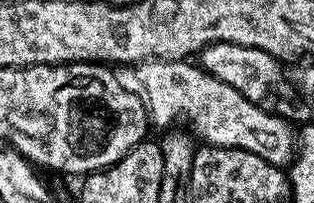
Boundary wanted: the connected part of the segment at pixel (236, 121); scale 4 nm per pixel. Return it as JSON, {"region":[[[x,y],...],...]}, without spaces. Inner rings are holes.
{"region":[[[157,60],[145,63],[143,68],[142,96],[146,101],[151,123],[155,127],[157,124],[163,130],[168,130],[175,125],[172,123],[179,116],[189,116],[192,119],[191,131],[205,145],[213,148],[241,148],[258,154],[258,158],[277,166],[293,163],[298,151],[298,136],[295,131],[292,133],[291,126],[280,114],[259,108],[257,104],[250,102],[250,98],[238,94],[234,86],[214,78],[188,60]]]}

